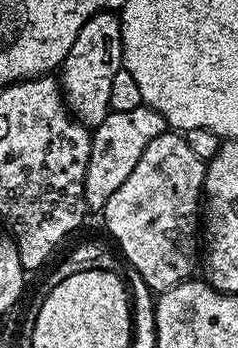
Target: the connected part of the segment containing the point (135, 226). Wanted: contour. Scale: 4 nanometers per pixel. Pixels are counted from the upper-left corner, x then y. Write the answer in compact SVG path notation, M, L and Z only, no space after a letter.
M179 133L153 137L145 153L141 153L141 161L137 161L133 173L125 177L125 182L113 197L109 197L101 212L108 233L115 238L118 254L131 262L132 269L143 278L144 285L152 287L155 293L167 291L173 285L192 278L196 274L195 258L201 255L201 200L207 168L204 156L199 156L183 139L186 138Z

